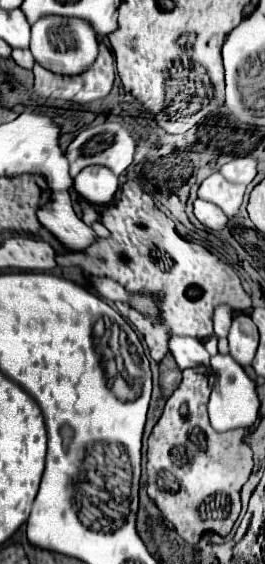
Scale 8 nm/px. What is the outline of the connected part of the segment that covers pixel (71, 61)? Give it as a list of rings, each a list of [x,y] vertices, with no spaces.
[[[43,16],[31,26],[31,54],[33,58],[47,70],[61,74],[61,76],[77,76],[77,72],[85,72],[99,56],[99,38],[93,26],[81,18],[67,18],[67,16]]]

